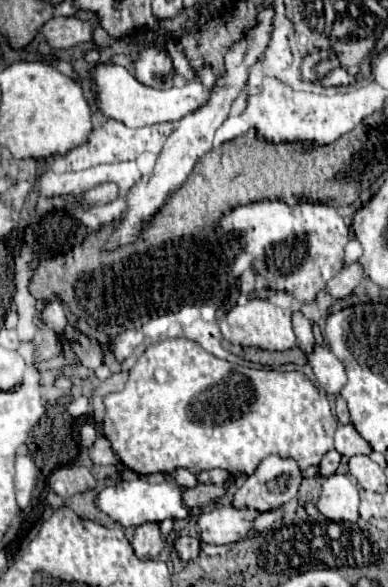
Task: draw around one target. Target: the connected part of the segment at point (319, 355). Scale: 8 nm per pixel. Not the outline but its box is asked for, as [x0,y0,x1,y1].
[307,343,347,395]

